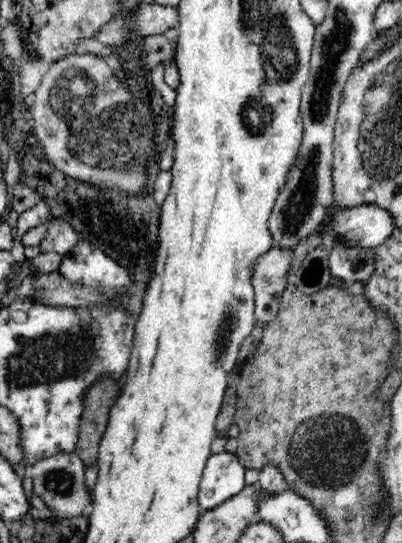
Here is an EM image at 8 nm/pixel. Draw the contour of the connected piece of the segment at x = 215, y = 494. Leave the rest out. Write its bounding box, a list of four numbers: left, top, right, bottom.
[198,451,246,511]

